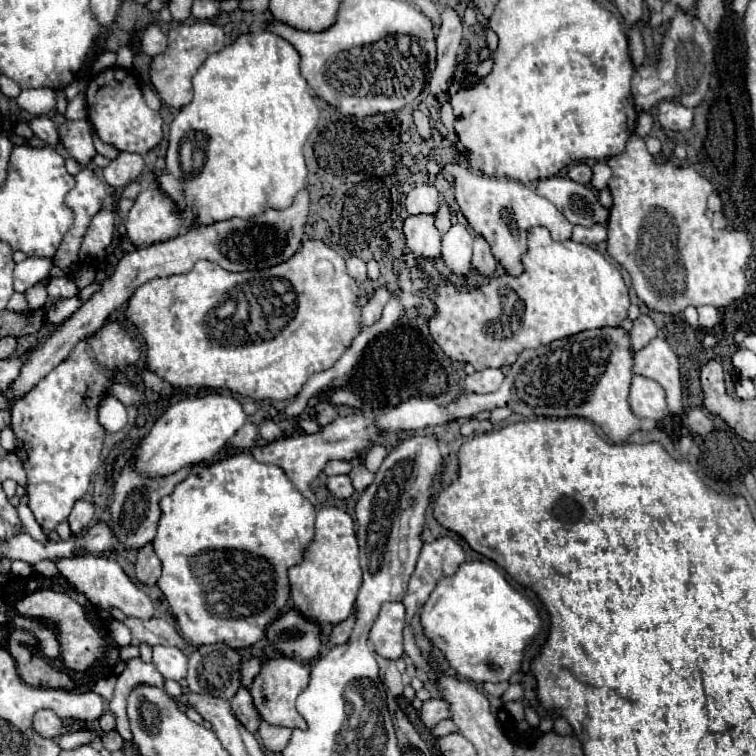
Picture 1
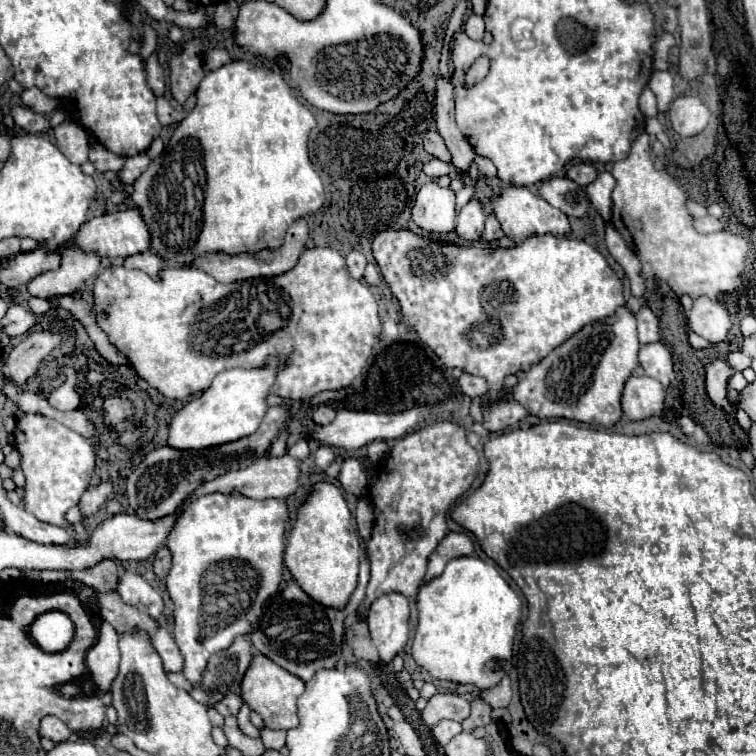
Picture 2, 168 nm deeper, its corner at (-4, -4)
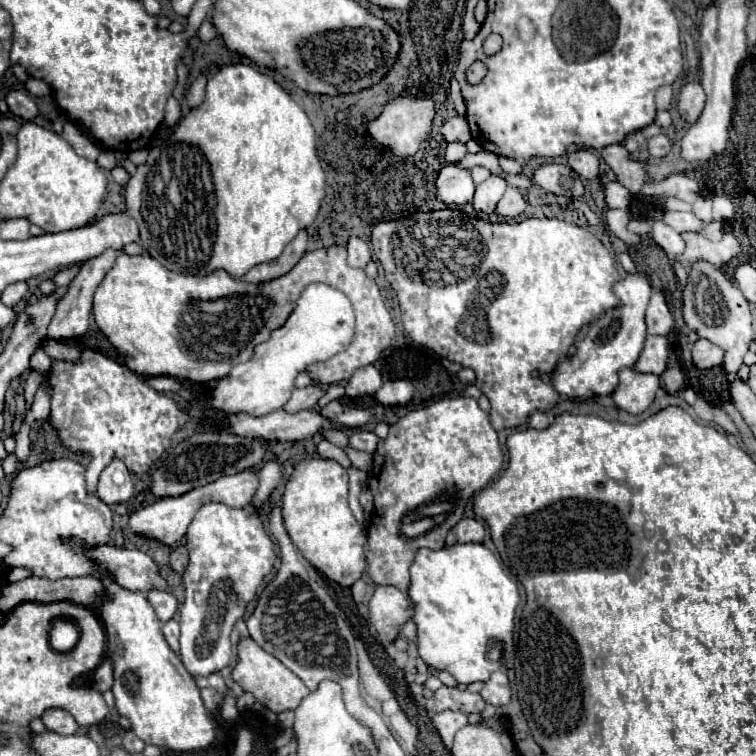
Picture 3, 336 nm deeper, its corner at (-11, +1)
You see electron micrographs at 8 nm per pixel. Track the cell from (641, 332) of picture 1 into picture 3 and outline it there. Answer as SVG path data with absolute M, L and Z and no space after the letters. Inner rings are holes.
M656 291L650 297L648 309L646 309L646 327L650 335L668 335L674 327L674 319L670 315L668 303L660 291Z

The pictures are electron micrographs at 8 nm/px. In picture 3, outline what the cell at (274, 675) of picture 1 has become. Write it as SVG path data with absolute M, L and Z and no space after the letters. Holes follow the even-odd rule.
M242 639L238 645L240 651L240 661L234 665L232 669L232 677L234 681L248 693L252 693L256 697L256 701L260 701L264 707L268 707L270 711L284 713L288 709L298 709L300 701L310 693L310 689L304 685L304 681L294 675L286 665L282 665L276 657L272 657L270 653L266 653L256 641Z

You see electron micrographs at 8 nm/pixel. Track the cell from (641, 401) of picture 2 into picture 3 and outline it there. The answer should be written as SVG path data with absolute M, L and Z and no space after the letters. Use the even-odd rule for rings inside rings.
M624 369L620 371L620 385L612 393L612 399L620 409L628 413L642 413L652 405L658 389L660 389L658 375L646 375L636 373L634 369Z

